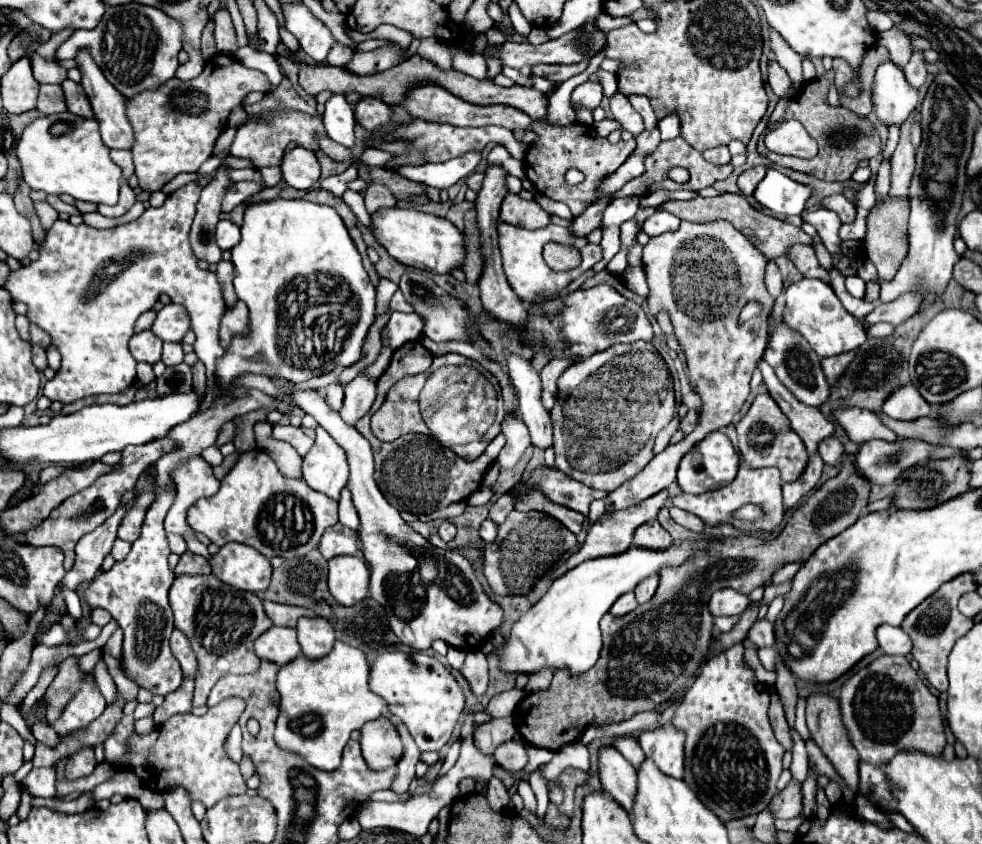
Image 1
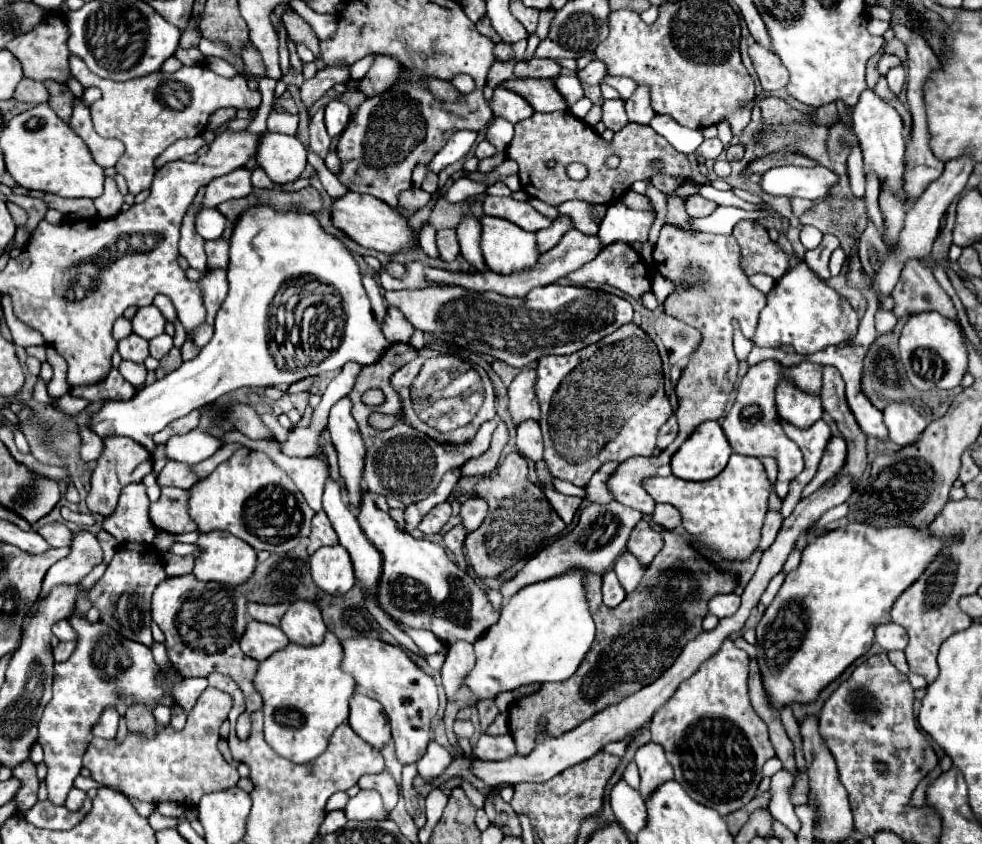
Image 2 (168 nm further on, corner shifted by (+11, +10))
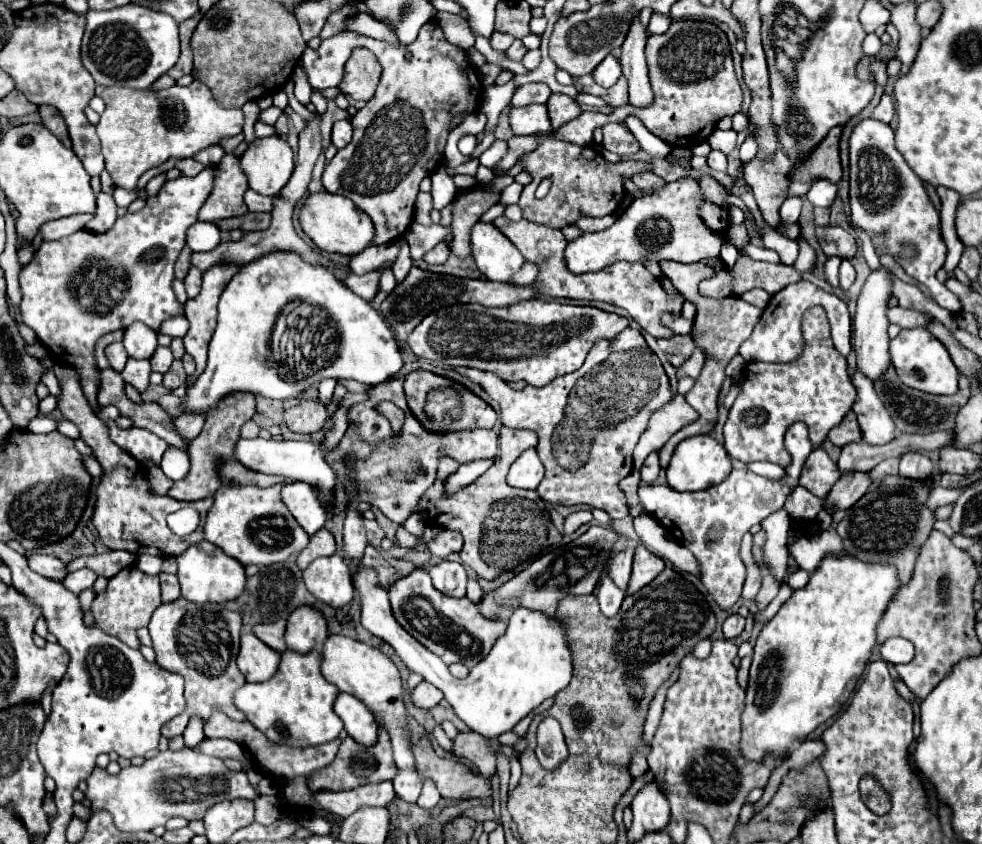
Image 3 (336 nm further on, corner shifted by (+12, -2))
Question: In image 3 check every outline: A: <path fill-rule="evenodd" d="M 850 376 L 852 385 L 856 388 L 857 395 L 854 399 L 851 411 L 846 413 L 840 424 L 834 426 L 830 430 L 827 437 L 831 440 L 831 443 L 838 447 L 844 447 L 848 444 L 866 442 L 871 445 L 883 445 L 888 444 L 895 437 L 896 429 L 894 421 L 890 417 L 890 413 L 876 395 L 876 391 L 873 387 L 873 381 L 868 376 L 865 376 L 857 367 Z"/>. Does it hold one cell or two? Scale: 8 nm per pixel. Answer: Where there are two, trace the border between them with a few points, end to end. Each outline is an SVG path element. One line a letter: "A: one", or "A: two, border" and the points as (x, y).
A: two, border (851, 411), (855, 414), (863, 441)

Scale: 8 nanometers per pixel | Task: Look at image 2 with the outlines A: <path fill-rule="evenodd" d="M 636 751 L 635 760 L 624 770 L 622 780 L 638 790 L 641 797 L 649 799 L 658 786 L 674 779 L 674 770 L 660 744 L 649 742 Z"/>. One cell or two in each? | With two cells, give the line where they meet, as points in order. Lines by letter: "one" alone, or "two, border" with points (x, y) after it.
A: two, border (634, 761), (639, 777), (638, 789)

